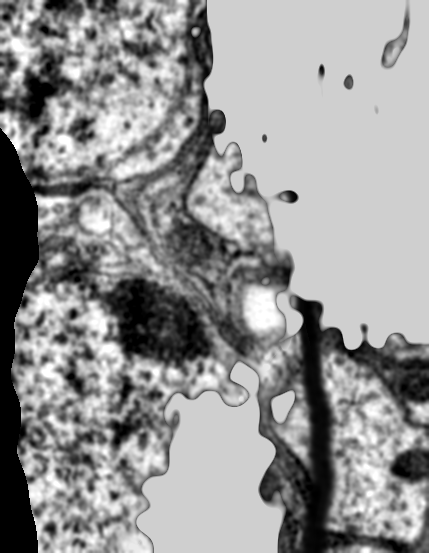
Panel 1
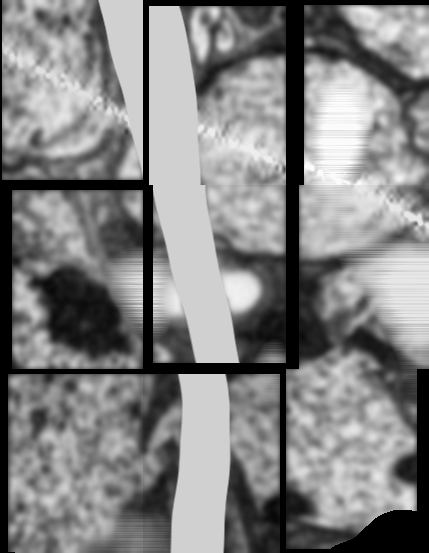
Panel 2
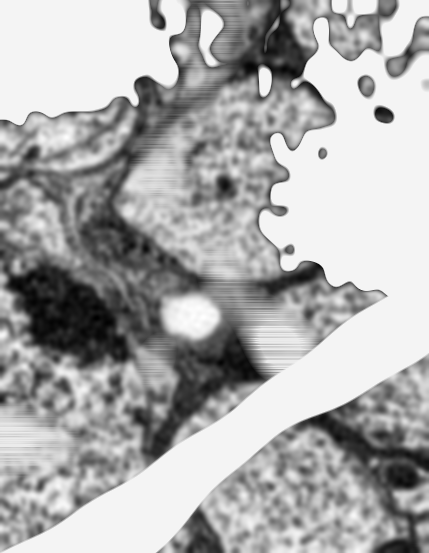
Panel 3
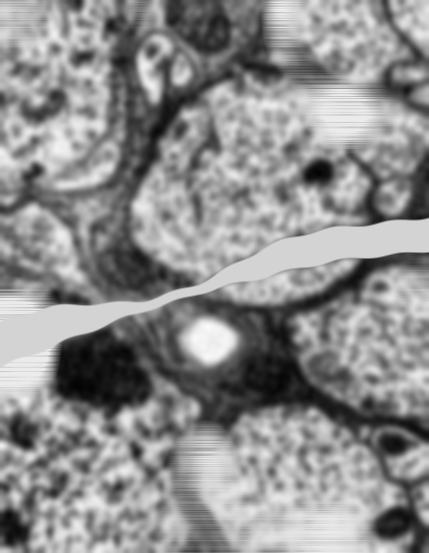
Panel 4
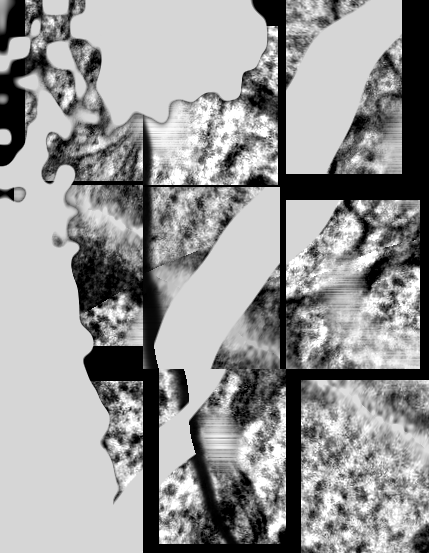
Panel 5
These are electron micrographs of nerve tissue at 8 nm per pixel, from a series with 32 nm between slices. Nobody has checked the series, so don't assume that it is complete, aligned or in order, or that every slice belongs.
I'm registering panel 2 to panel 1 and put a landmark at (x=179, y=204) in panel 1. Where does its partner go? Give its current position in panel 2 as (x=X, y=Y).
(x=112, y=198)

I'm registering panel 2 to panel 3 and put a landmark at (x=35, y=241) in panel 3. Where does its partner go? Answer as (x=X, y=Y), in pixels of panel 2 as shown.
(x=59, y=243)

